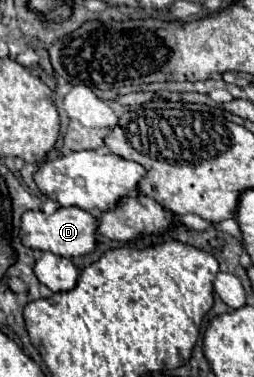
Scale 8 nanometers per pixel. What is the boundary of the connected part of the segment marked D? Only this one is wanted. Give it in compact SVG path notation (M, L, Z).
M63 207L53 215L45 215L43 211L27 211L21 219L21 241L31 249L51 251L61 257L81 257L95 251L97 225L97 217L79 207Z

